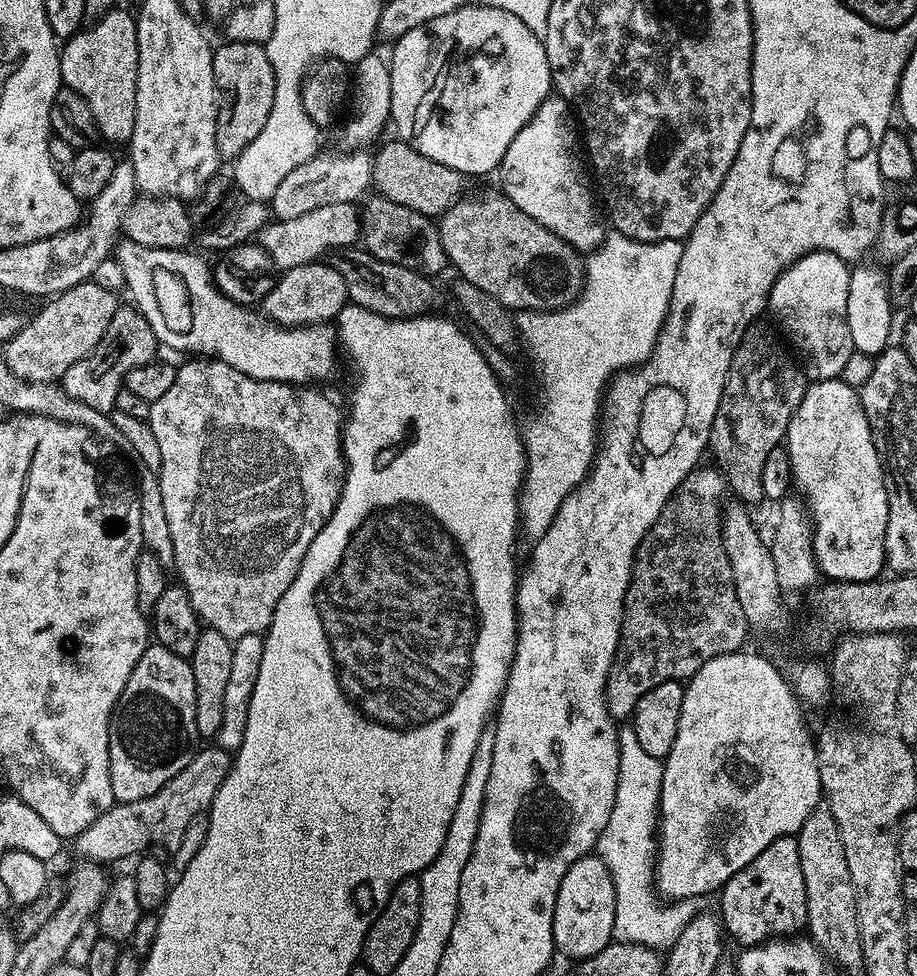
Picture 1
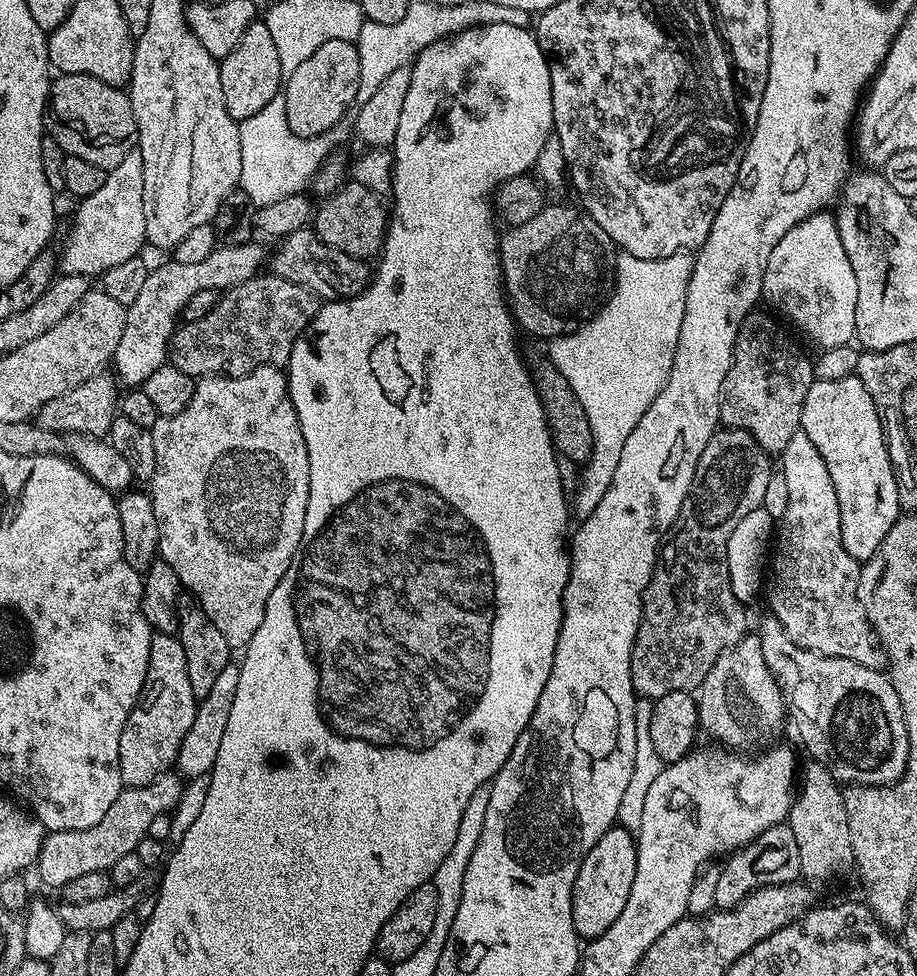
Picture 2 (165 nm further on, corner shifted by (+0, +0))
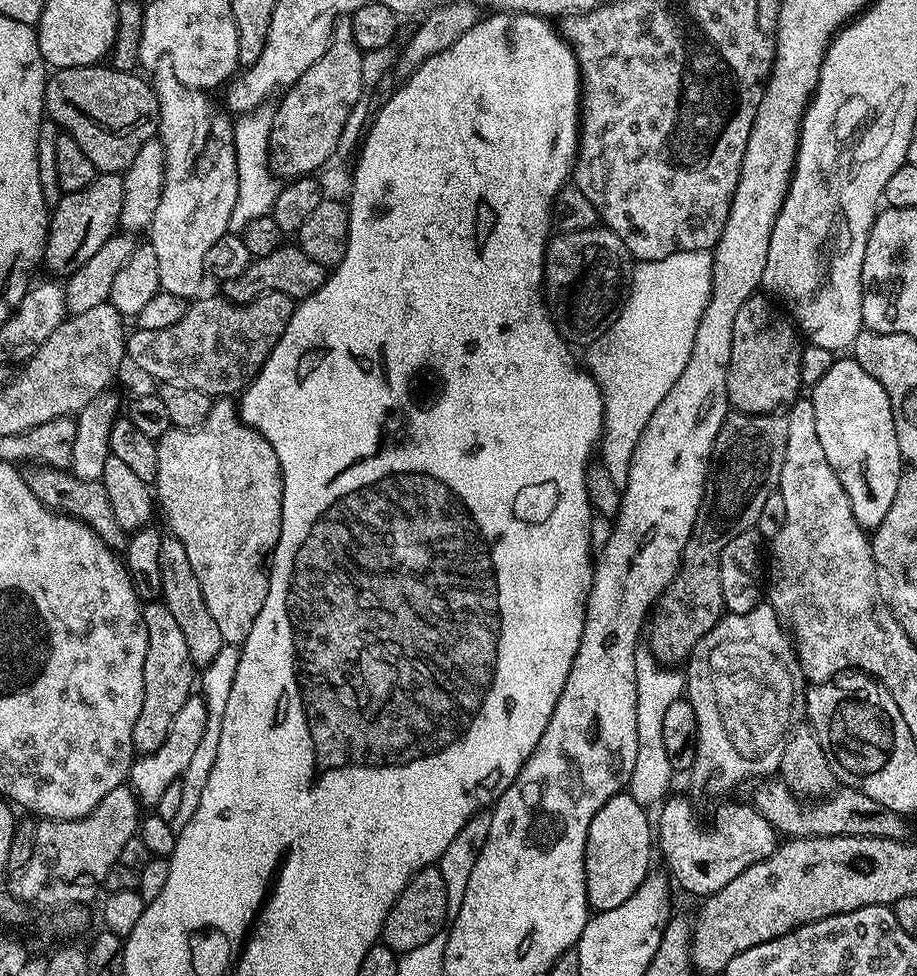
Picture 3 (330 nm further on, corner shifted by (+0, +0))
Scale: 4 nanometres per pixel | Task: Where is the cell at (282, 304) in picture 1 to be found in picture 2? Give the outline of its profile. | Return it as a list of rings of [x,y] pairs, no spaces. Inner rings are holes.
[[[275,274],[264,275],[227,289],[210,313],[179,325],[170,341],[170,362],[193,378],[245,376],[262,365],[287,365],[294,342],[312,320],[318,300],[306,287]]]

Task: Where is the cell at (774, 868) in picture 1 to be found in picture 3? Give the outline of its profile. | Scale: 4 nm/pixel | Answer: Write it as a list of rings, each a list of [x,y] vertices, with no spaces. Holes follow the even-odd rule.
[[[675,794],[669,795],[659,805],[658,811],[660,817],[655,817],[654,820],[654,836],[658,841],[659,855],[660,852],[664,855],[664,860],[672,871],[671,879],[673,881],[676,879],[692,896],[707,898],[713,896],[715,892],[722,891],[726,885],[734,882],[734,878],[738,878],[738,874],[770,858],[770,854],[774,854],[778,847],[778,833],[774,830],[774,826],[770,826],[770,822],[766,822],[766,818],[762,818],[762,814],[748,802],[722,805],[717,810],[712,824],[703,824],[695,806]]]

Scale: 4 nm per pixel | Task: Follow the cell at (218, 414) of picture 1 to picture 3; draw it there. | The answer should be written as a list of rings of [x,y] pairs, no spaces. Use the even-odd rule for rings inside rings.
[[[220,398],[212,405],[212,409],[206,418],[197,428],[173,428],[171,427],[168,432],[162,434],[156,445],[158,450],[158,474],[156,475],[156,483],[154,485],[154,500],[158,505],[158,512],[164,515],[164,520],[168,523],[167,531],[178,538],[178,542],[182,542],[182,547],[186,550],[186,558],[190,558],[190,566],[194,566],[194,574],[198,574],[198,586],[202,586],[202,598],[206,598],[206,607],[210,610],[210,615],[213,616],[214,622],[218,625],[219,632],[222,633],[222,638],[225,644],[234,644],[237,646],[243,646],[246,642],[246,638],[250,634],[250,630],[254,626],[254,618],[258,618],[258,614],[262,610],[262,602],[266,602],[266,590],[268,589],[268,569],[266,565],[269,563],[272,552],[276,549],[276,543],[280,537],[280,531],[282,530],[282,494],[284,493],[284,475],[280,469],[280,463],[278,462],[278,454],[274,454],[274,446],[270,446],[268,441],[261,432],[251,428],[249,424],[244,423],[238,415],[238,408],[231,399]]]

